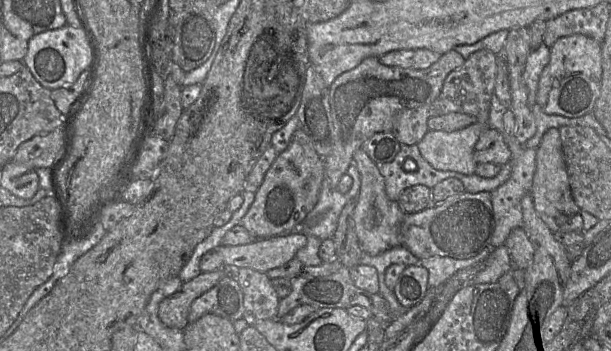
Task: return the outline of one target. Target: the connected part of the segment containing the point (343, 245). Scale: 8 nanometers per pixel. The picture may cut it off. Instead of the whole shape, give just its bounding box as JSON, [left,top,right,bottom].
[333,200,362,269]

